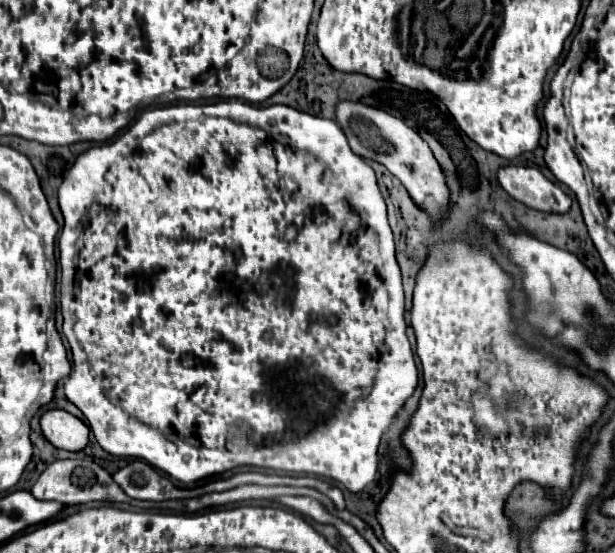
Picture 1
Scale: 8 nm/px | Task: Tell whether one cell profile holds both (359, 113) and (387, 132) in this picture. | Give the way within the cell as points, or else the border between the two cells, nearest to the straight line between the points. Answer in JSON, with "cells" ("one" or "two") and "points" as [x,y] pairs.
{"cells":"one","points":[[379,120]]}

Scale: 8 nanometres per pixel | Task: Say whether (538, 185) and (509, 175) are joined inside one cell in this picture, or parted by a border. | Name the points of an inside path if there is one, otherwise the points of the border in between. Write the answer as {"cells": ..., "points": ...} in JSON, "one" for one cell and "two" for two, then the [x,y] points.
{"cells":"one","points":[[524,181]]}

